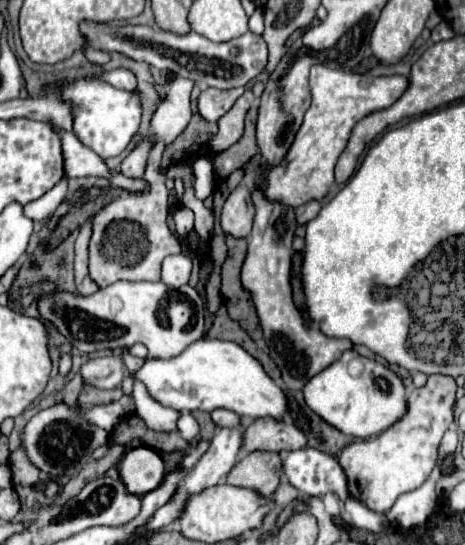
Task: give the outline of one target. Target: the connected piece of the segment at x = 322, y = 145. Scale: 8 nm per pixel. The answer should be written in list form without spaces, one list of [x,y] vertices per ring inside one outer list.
[[[317,64],[311,68],[311,106],[305,114],[305,120],[287,150],[287,160],[277,164],[275,168],[267,168],[267,184],[263,184],[263,196],[267,200],[279,200],[279,204],[287,204],[297,208],[309,200],[323,200],[329,192],[329,186],[335,182],[333,168],[343,152],[351,128],[363,116],[391,106],[407,88],[405,76],[379,76],[373,78],[369,73],[356,73],[351,70],[333,70],[329,66]]]

